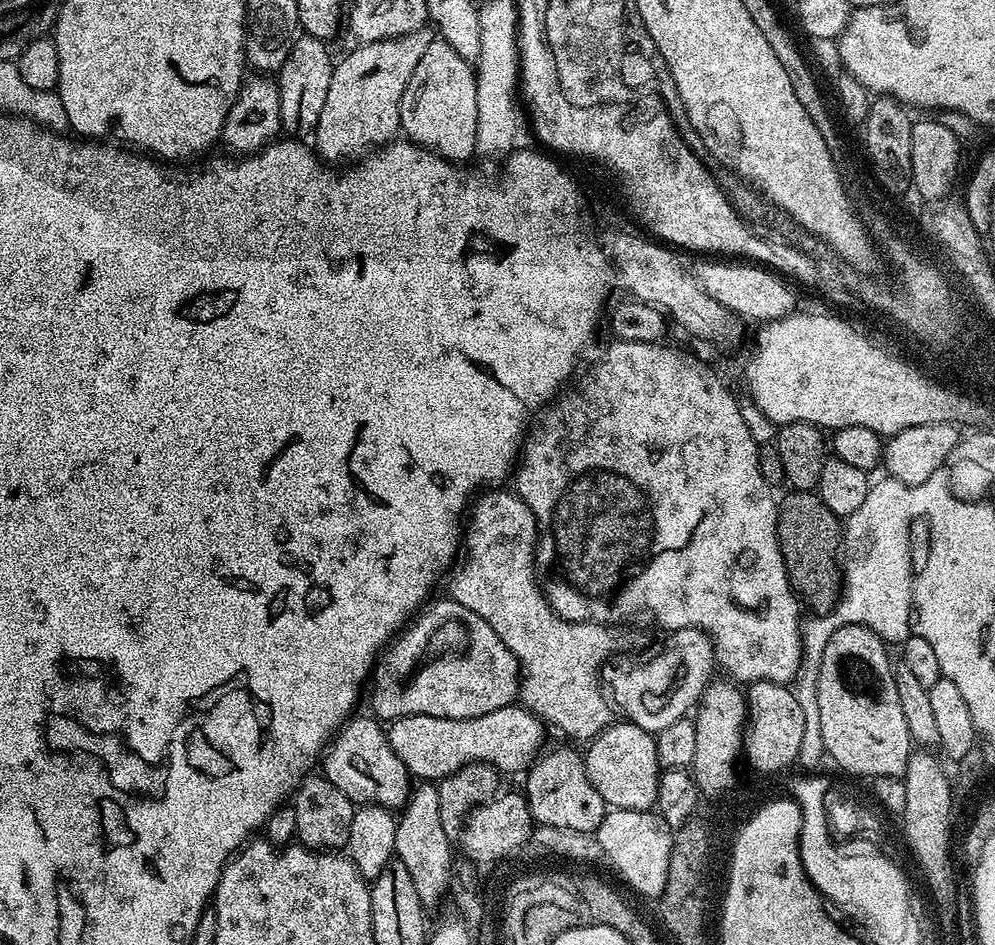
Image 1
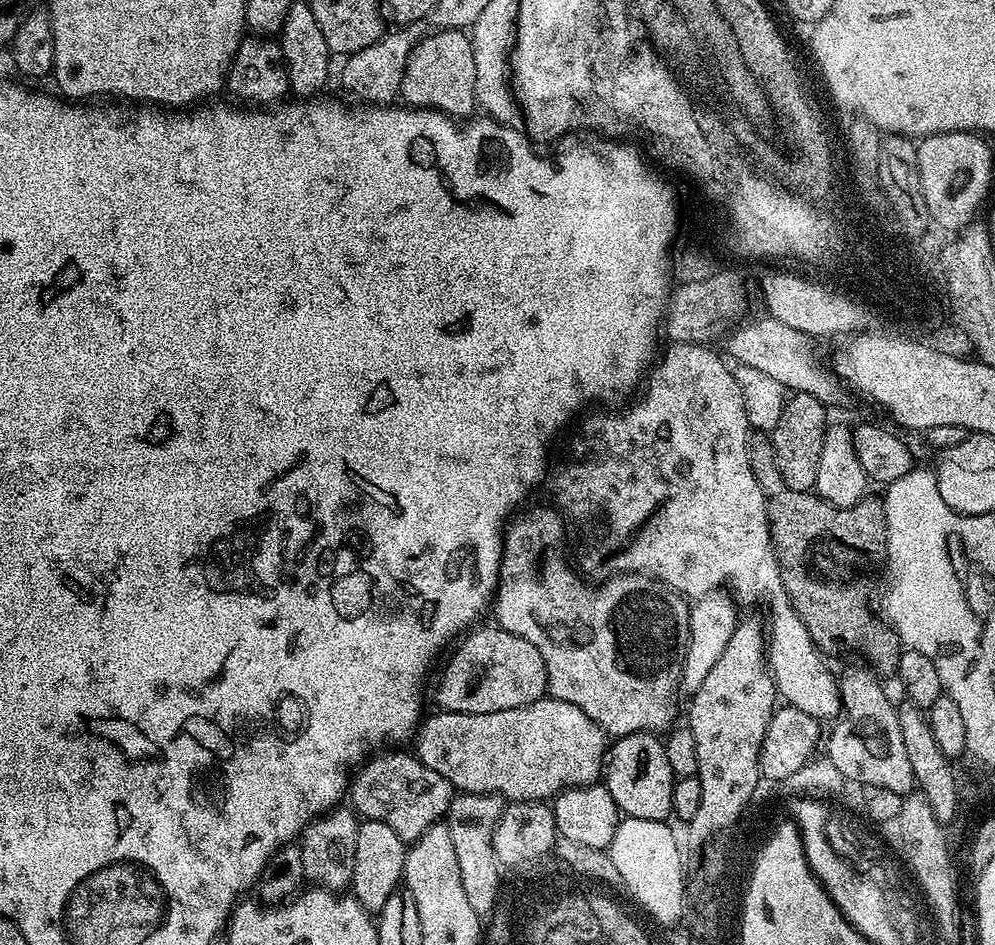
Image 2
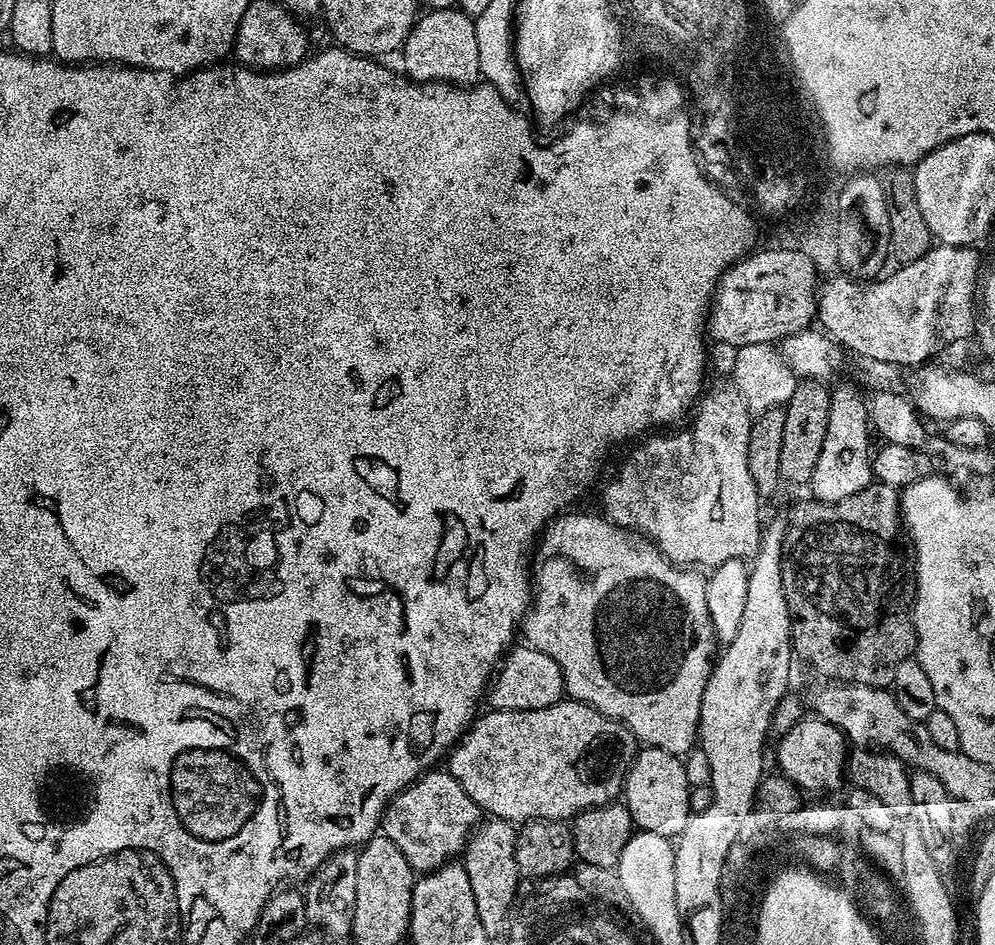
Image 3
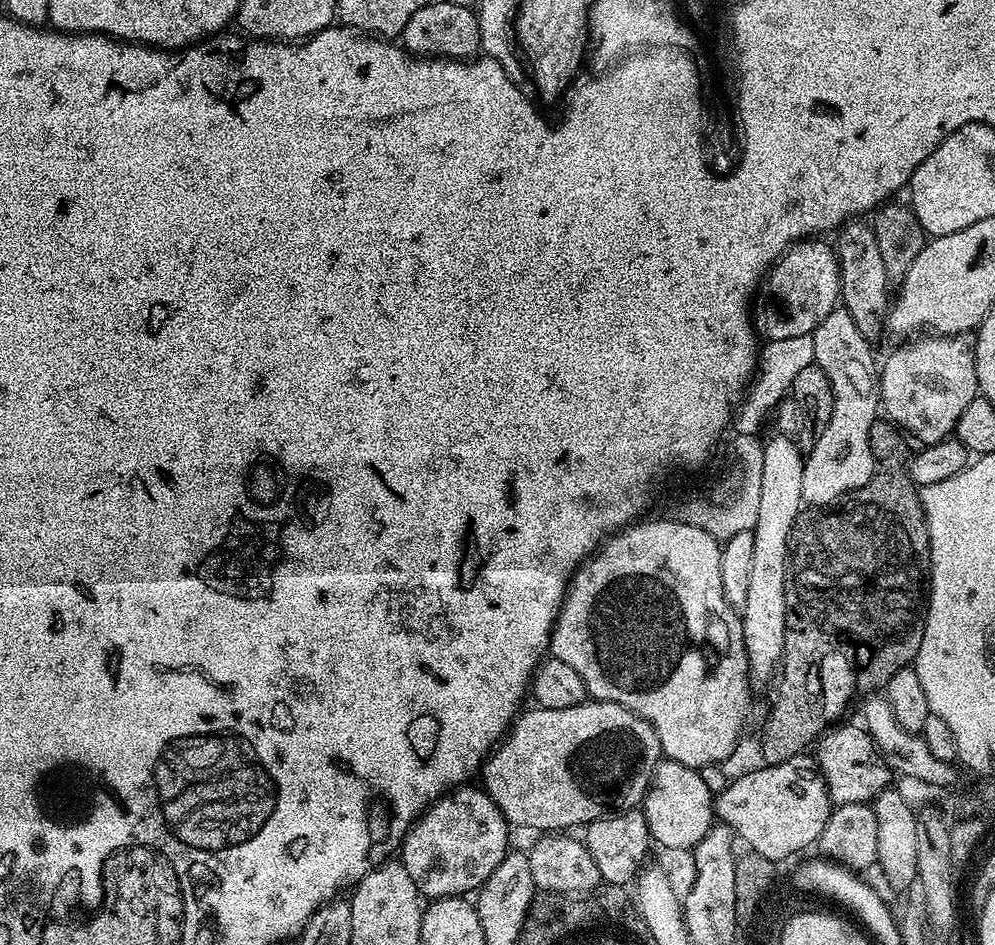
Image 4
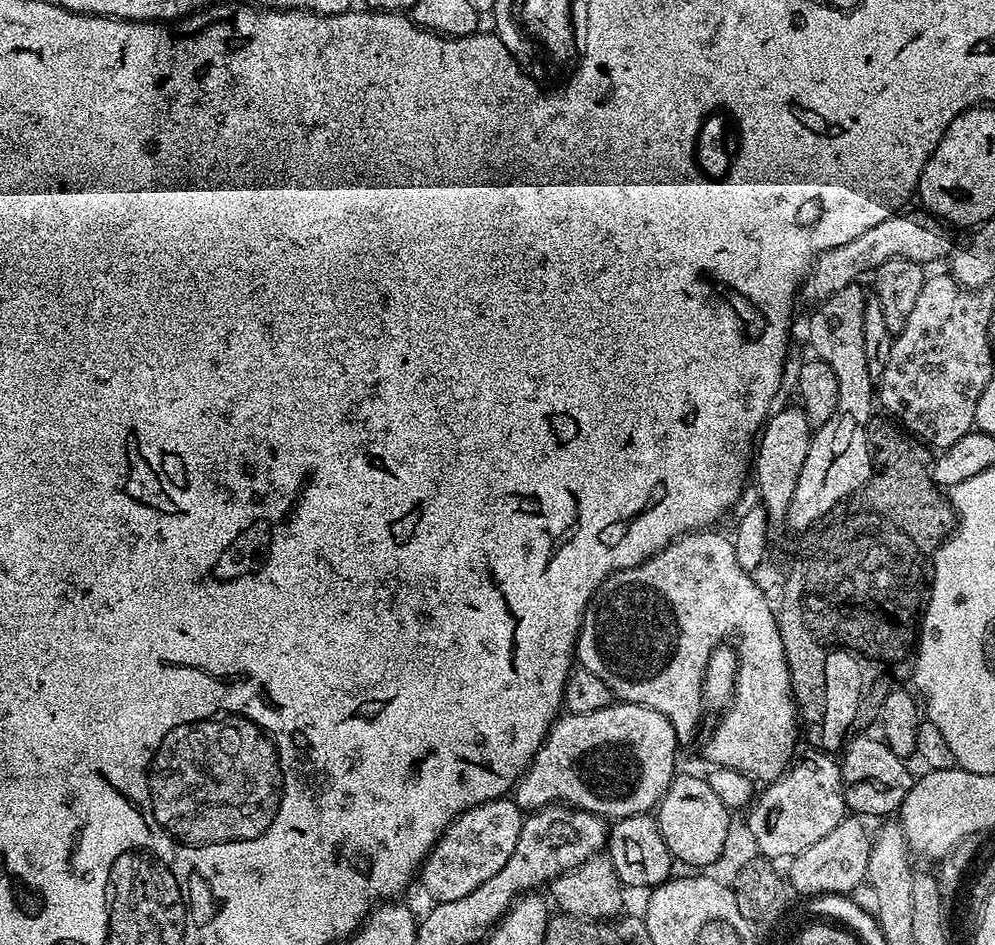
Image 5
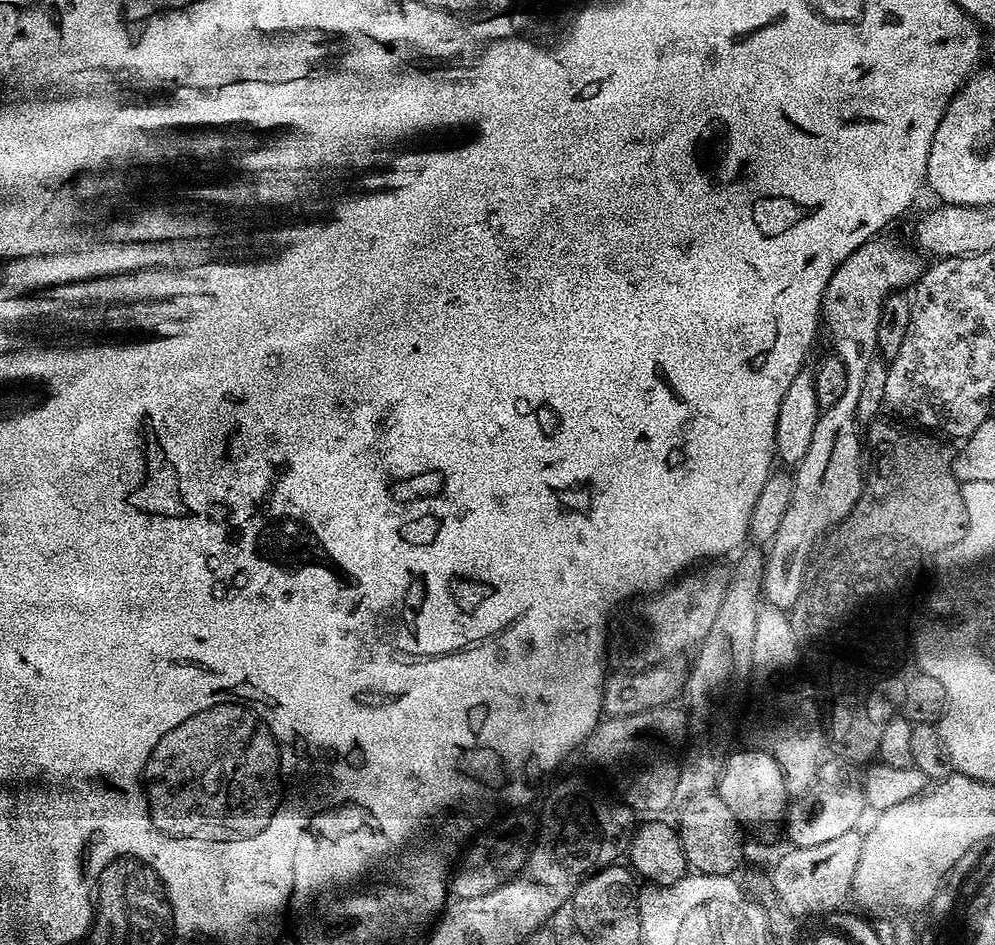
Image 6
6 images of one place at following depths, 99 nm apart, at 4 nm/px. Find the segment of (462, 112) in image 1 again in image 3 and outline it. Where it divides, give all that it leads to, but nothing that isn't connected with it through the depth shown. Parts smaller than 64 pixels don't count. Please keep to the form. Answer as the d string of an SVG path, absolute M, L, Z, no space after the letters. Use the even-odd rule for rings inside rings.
M456 6L425 11L404 39L403 56L403 75L418 84L471 86L481 79L476 21Z

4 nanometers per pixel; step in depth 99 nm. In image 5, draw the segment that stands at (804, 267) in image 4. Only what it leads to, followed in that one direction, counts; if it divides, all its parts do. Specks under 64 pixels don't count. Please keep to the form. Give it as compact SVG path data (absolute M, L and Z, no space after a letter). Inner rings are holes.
M912 212L909 216L894 214L886 218L886 222L878 222L874 230L858 234L854 242L846 242L846 246L834 246L834 250L828 250L816 257L811 270L800 285L799 295L803 299L805 296L810 302L809 305L815 306L830 298L830 294L838 294L838 290L857 283L863 272L871 273L887 260L906 259L923 266L929 266L935 260L947 261L954 248L954 243L952 244L951 238L948 237L949 225L931 214L920 212Z

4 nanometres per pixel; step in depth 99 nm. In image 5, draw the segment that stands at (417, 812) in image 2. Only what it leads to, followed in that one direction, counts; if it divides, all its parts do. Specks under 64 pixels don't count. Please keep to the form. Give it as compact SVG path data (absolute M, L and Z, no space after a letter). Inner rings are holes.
M501 798L474 806L453 820L418 872L418 880L424 883L433 901L436 904L458 902L458 898L466 898L470 890L478 890L482 882L494 878L494 874L510 862L510 854L514 854L514 846L518 846L518 834L522 834L524 817L525 813L515 799Z

